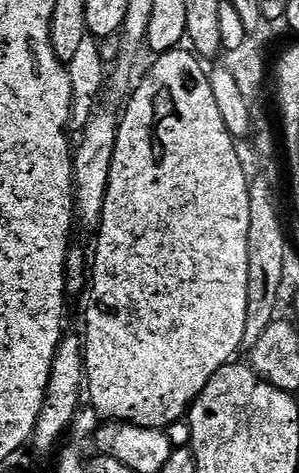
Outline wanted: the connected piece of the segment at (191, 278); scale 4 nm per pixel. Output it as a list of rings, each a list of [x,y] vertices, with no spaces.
[[[177,49],[161,54],[156,59],[157,63],[149,69],[148,76],[141,83],[139,80],[128,100],[128,106],[124,108],[118,129],[118,141],[110,165],[110,181],[106,189],[100,230],[95,236],[96,259],[94,255],[90,263],[92,300],[88,303],[88,336],[85,334],[82,339],[86,395],[91,406],[95,407],[101,416],[124,419],[120,421],[132,421],[137,417],[144,421],[160,421],[156,419],[176,419],[183,411],[185,414],[212,382],[212,378],[237,358],[236,350],[244,347],[248,308],[250,175],[247,170],[244,172],[244,163],[236,152],[237,140],[229,133],[222,113],[219,112],[209,72],[203,67],[205,64],[191,50],[184,50]]]

